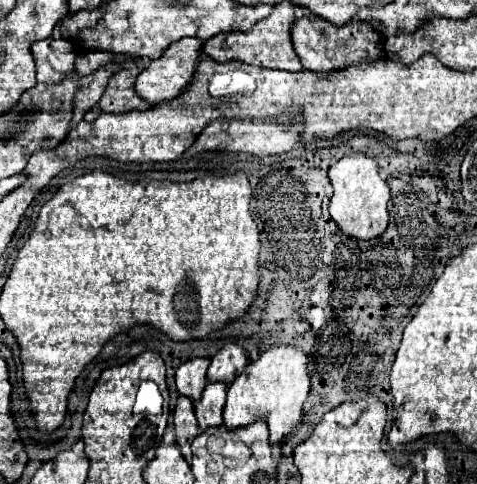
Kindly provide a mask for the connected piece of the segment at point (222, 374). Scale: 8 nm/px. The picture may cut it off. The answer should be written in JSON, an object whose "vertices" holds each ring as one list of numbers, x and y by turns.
{"vertices":[[225,343,223,349,211,359,207,381,211,383,221,381,221,383,231,385,233,379,245,369,245,365,247,365,247,357,245,357,243,347,237,343]]}

